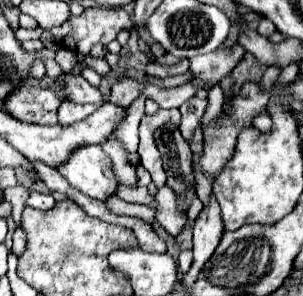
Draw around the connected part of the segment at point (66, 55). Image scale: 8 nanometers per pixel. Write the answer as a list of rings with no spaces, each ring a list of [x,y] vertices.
[[[63,48],[57,50],[55,60],[57,60],[57,64],[63,68],[63,72],[69,72],[69,66],[75,66],[75,64],[77,64],[77,56],[75,56],[75,52],[71,52],[71,50],[63,50]]]

